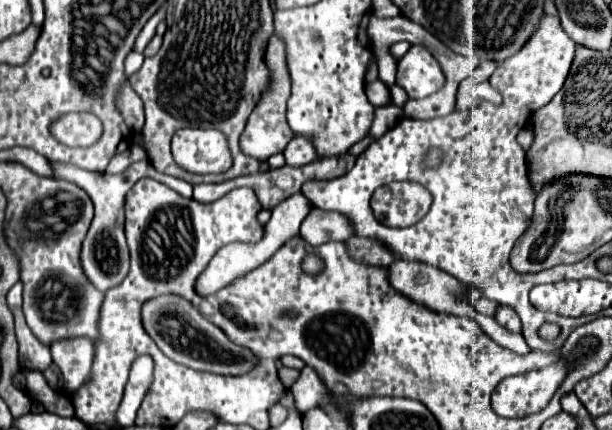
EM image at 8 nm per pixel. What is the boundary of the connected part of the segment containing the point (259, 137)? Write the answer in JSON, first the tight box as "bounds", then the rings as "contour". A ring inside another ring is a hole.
{"bounds":[240,34,294,160],"contour":[[[278,34],[270,36],[268,48],[266,48],[266,64],[270,66],[270,72],[274,74],[274,90],[270,90],[270,94],[266,94],[266,98],[262,98],[262,102],[254,108],[254,112],[250,114],[250,118],[246,122],[242,138],[240,138],[242,152],[256,158],[256,160],[268,160],[272,154],[282,152],[286,148],[286,144],[294,138],[294,134],[286,122],[286,100],[290,96],[290,74],[288,74],[288,66],[286,66],[286,44]]]}

